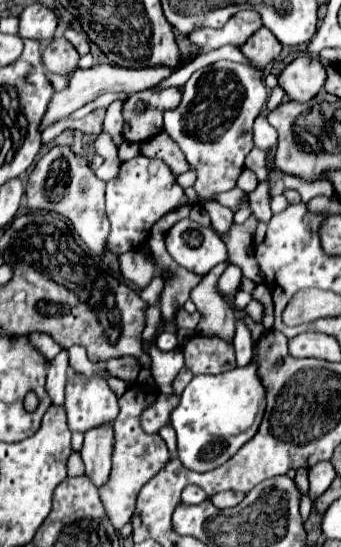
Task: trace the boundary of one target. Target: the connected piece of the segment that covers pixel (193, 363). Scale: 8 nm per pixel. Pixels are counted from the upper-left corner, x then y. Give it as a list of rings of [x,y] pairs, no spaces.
[[[194,335],[188,339],[182,353],[192,375],[218,375],[236,367],[234,347],[222,339],[204,339],[202,335]]]

